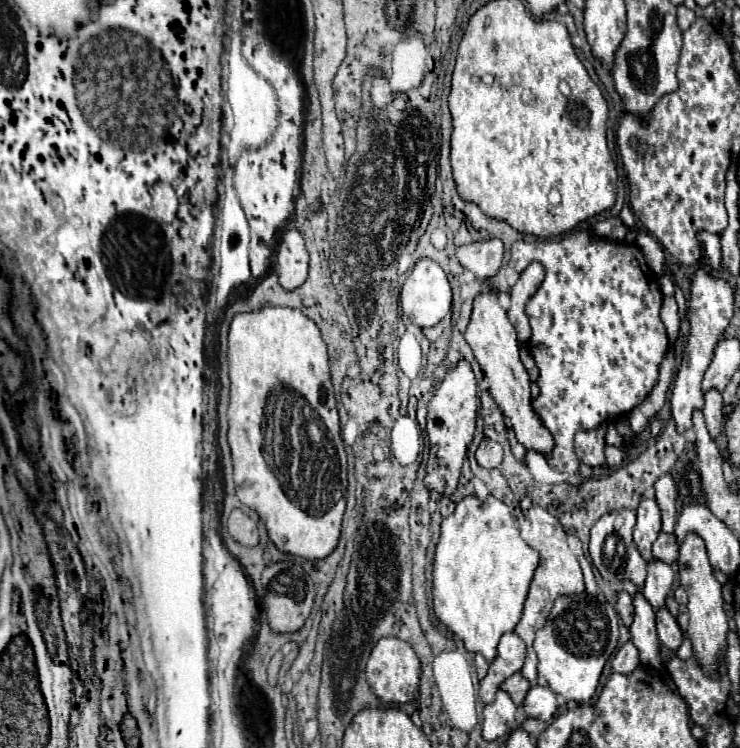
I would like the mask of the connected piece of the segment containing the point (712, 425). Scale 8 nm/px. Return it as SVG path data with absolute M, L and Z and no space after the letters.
M710 390L706 392L706 404L704 404L704 420L706 420L706 428L710 432L712 438L716 438L720 432L722 432L722 422L724 422L724 416L722 416L722 396L716 392L716 390Z

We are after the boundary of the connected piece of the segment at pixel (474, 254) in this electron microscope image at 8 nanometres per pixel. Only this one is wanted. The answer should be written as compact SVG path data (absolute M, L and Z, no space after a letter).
M490 238L486 242L474 242L458 248L458 260L470 268L480 280L496 276L504 258L504 244L500 238Z

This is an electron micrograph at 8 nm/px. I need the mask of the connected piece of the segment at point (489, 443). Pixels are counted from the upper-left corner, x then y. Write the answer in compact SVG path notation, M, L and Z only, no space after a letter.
M484 438L476 450L476 460L482 468L498 468L502 462L502 446L490 438Z

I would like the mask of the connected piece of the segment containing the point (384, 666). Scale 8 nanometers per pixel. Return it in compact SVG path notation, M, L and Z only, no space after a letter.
M384 636L372 648L372 654L366 664L366 678L374 694L384 704L406 704L418 698L418 678L420 678L420 662L414 654L412 646L396 636Z

